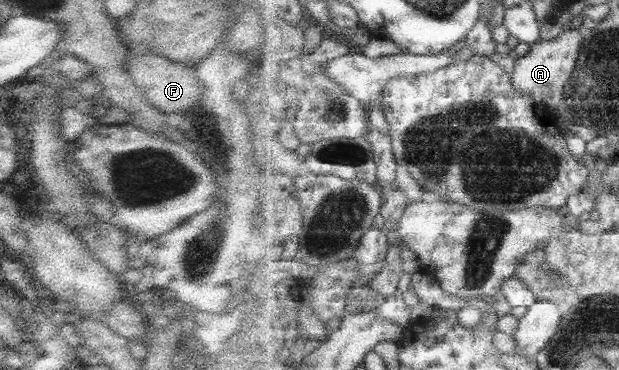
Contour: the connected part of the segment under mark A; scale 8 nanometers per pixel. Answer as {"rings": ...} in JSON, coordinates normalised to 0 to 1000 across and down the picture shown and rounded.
{"rings":[[[913,81],[903,100],[887,111],[871,111],[855,127],[855,138],[835,159],[827,203],[832,241],[855,251],[869,276],[882,278],[903,316],[924,335],[935,335],[935,316],[922,303],[921,273],[913,265],[913,232],[924,216],[939,138],[942,92],[935,81]]]}

